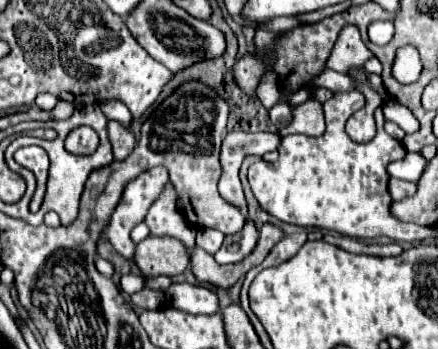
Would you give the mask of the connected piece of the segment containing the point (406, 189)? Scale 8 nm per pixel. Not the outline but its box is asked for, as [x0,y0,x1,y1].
[389,180,417,200]

